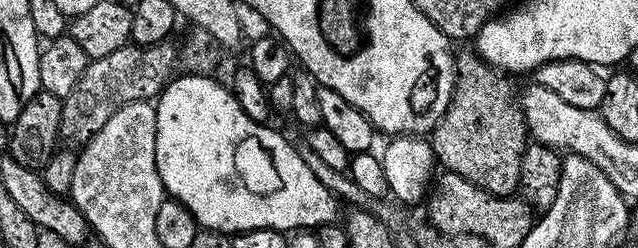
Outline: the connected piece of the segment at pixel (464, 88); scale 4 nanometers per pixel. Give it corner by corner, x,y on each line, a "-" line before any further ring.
458,51
455,56
457,80
454,82
449,105
445,113
436,117
431,128
431,145
438,165
447,172
459,174
459,178
467,178
467,182
475,182
479,190
487,190
496,196
513,196
520,189
519,162
525,153
527,129
525,118
521,114
518,101
515,99
515,88
509,85
510,77
487,63
476,51

